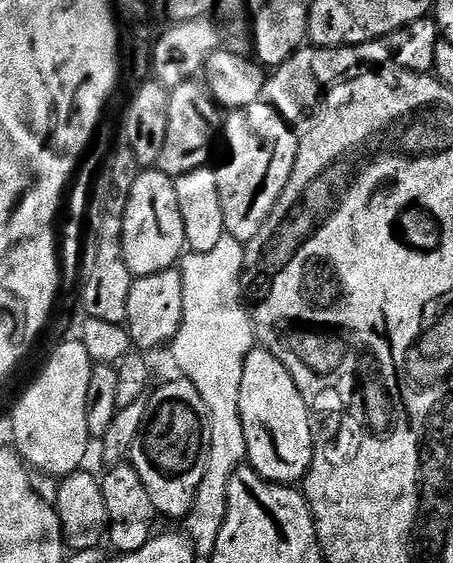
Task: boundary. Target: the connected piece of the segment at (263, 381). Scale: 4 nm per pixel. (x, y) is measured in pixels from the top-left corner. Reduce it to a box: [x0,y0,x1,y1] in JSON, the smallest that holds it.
[238,348,314,483]

